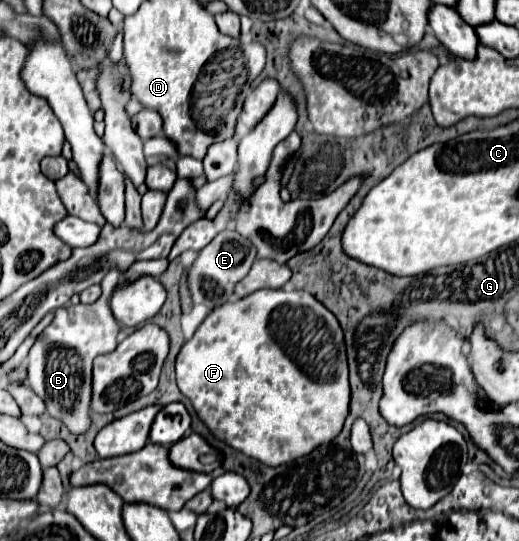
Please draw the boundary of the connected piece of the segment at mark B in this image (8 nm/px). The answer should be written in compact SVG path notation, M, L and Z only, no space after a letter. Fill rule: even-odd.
M109 272L101 282L103 294L93 304L71 304L55 312L51 324L37 336L27 356L27 382L47 404L47 412L59 418L73 434L83 434L89 428L91 400L91 364L99 354L113 352L117 346L119 326L111 314L109 298L119 284L119 274Z

